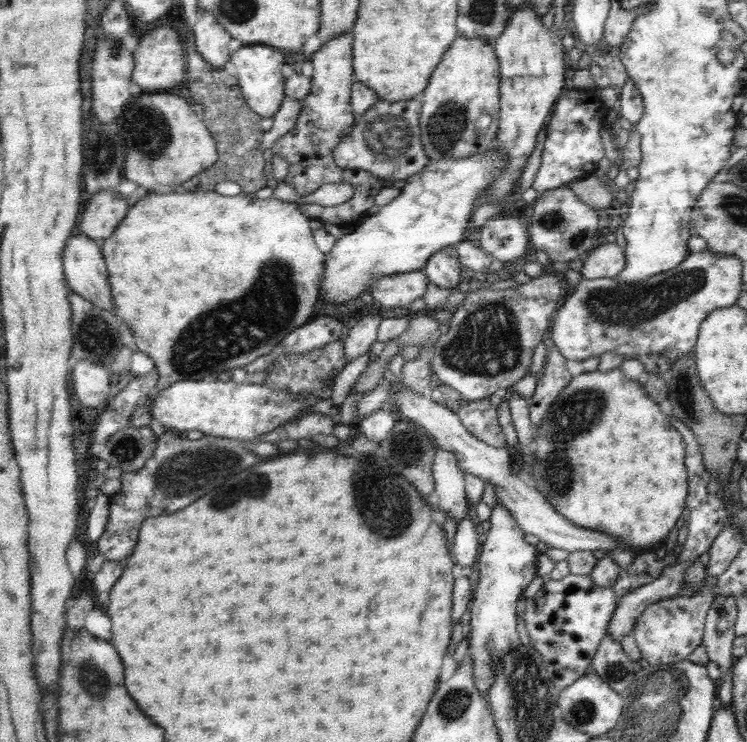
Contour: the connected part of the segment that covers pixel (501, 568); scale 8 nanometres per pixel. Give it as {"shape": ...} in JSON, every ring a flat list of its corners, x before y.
{"shape":[[500,500,492,508,489,522,490,529,479,560,479,586,475,590,466,623,467,628,470,628,468,639,471,644,470,654,476,662,477,684,485,697,493,682,495,662,522,644,522,634,518,633,518,618,522,618,522,612,518,612,518,599,526,598,526,587,539,577,538,555,542,554,542,550,530,542,530,538,526,538,526,531,518,526,517,519,500,504]]}

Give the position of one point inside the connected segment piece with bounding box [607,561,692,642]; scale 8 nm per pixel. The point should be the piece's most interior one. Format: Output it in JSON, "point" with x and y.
{"point":[629,607]}

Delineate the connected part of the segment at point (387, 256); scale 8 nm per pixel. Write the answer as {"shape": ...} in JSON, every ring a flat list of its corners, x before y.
{"shape":[[491,149,485,154,474,157,431,162,426,170,412,178,402,188,403,194,399,198,382,207,376,214,367,216,366,222,359,225,358,229,338,239,336,248,328,254,324,280,322,280,325,301,334,306,336,304,346,306,350,302,357,305,360,302,360,296,364,292,372,291,372,286,378,284,382,278,394,277,401,273,425,271,430,259,439,250,452,245,458,246,466,240,468,226,473,223,472,210,476,200,484,196,490,183,503,170,505,161,501,160,501,156,503,155]]}

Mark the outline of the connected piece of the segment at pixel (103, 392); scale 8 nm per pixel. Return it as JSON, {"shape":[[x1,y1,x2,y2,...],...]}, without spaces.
{"shape":[[80,360,74,368,74,390,90,409,106,409,112,396,112,369,90,360]]}

